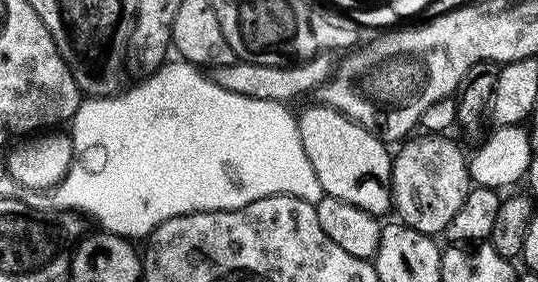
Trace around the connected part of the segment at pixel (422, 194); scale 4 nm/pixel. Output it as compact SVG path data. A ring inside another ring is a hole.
M426 133L425 138L417 137L410 137L400 147L402 150L392 155L392 209L397 210L396 217L405 225L437 236L451 224L451 216L463 208L463 200L471 188L467 154L449 136Z

